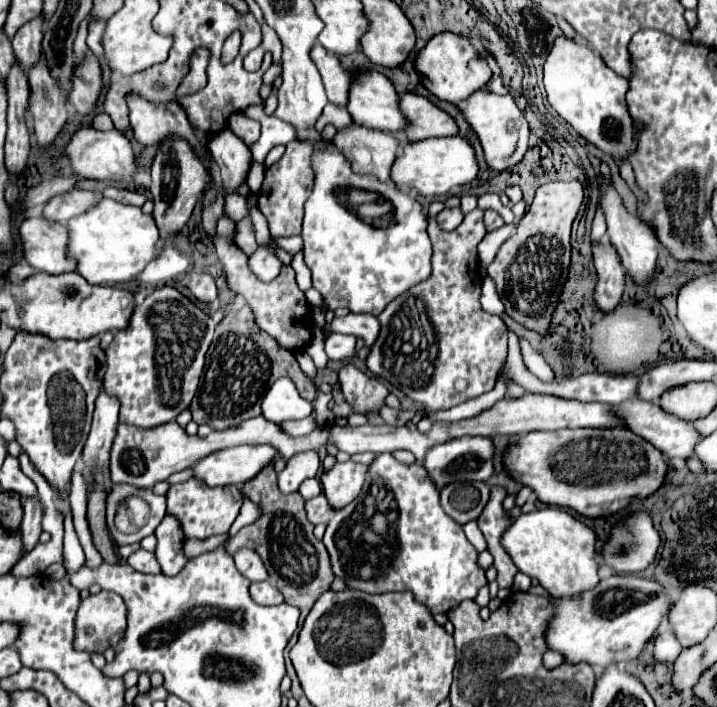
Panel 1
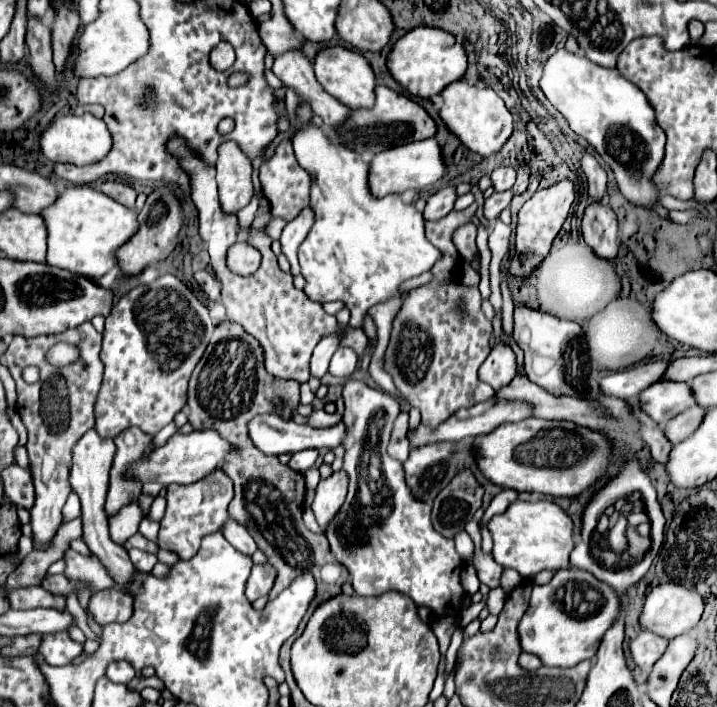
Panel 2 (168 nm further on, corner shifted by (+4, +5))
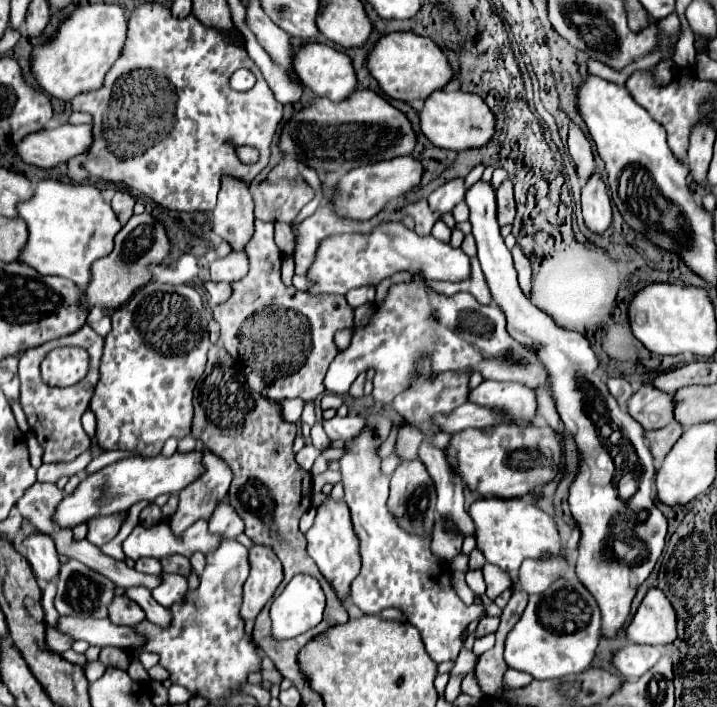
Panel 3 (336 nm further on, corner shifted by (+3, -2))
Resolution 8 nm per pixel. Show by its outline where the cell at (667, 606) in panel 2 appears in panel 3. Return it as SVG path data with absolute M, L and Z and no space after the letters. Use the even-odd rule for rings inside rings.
M651 588L643 598L633 622L627 626L627 638L637 644L673 644L677 640L677 612L663 590Z

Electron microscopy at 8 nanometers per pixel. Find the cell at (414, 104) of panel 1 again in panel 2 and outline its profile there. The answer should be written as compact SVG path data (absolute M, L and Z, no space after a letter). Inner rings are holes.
M376 85L374 95L376 95L374 107L350 109L348 119L332 129L332 133L328 135L328 139L332 143L340 143L342 147L358 151L360 155L362 153L376 155L390 147L398 147L398 145L406 145L412 141L422 141L422 139L434 137L436 123L430 119L430 115L418 103L414 103L412 99L408 99L384 85Z

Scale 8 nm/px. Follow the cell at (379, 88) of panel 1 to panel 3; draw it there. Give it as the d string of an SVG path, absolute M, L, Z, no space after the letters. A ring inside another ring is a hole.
M319 42L305 44L303 48L295 50L293 66L295 66L295 72L297 72L299 80L303 82L303 86L307 86L319 98L329 98L333 102L341 102L341 100L347 100L357 90L357 76L355 76L351 58L345 52L335 50L331 46L325 46Z

